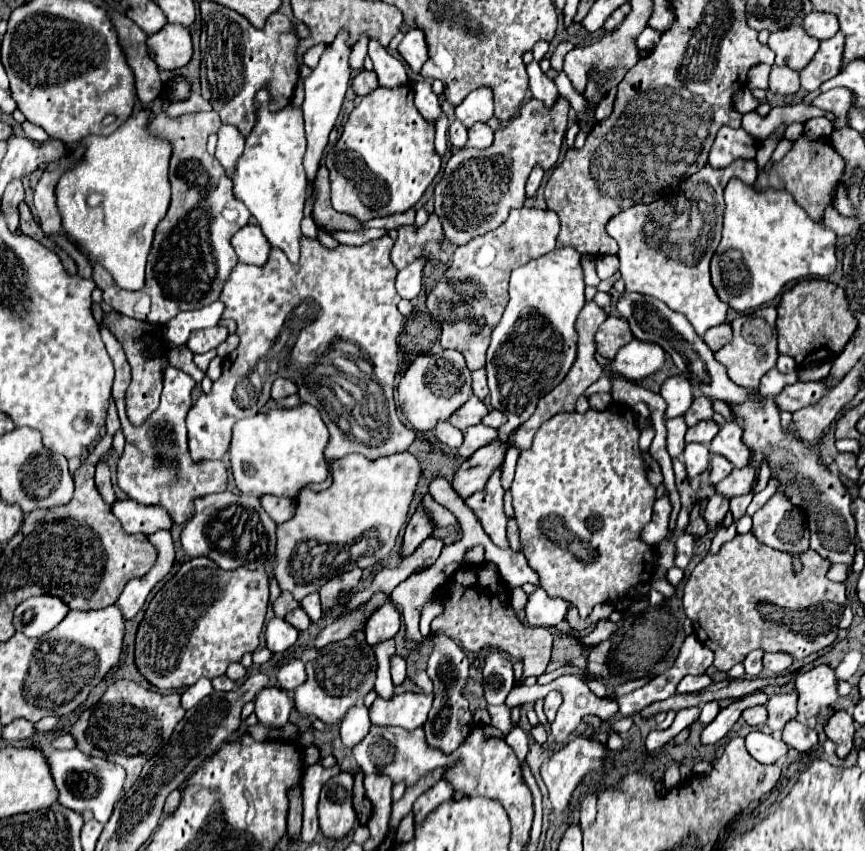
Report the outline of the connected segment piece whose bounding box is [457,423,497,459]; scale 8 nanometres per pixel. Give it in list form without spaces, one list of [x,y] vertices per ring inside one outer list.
[[[479,423],[479,425],[475,425],[475,427],[465,429],[463,435],[465,435],[465,441],[463,441],[463,445],[459,447],[457,453],[459,453],[463,459],[469,459],[477,449],[493,443],[495,437],[497,437],[497,431],[491,429],[491,427],[487,427],[487,425],[483,425],[483,423]]]

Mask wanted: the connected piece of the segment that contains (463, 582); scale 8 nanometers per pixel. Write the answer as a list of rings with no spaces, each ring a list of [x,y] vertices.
[[[493,563],[479,567],[461,567],[445,585],[445,611],[433,619],[431,629],[445,631],[451,639],[459,641],[465,651],[481,651],[487,647],[501,649],[509,657],[523,661],[525,677],[543,675],[551,659],[553,635],[545,627],[527,627],[519,623],[513,607],[509,605],[509,591],[503,587]]]

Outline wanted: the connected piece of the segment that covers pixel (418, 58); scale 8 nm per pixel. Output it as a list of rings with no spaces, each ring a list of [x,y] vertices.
[[[409,29],[403,37],[403,41],[399,43],[397,51],[413,73],[419,73],[421,65],[427,61],[427,43],[419,29]]]

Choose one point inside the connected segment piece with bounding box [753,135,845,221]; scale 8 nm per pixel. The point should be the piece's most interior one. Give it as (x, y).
(810, 171)

